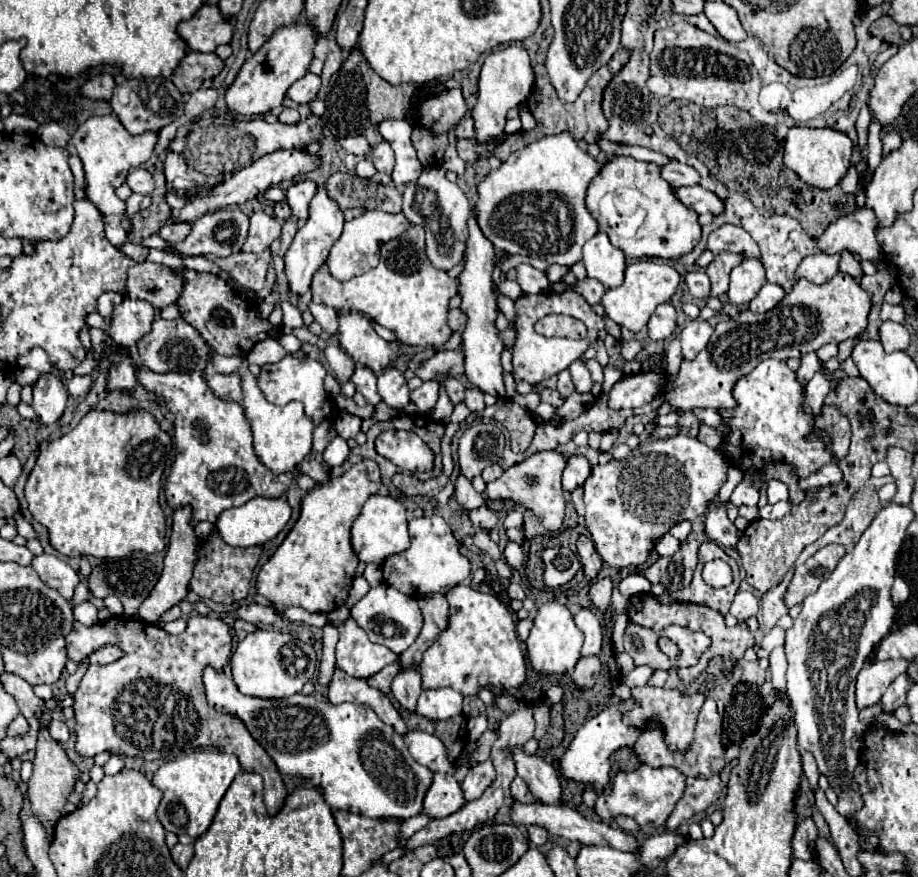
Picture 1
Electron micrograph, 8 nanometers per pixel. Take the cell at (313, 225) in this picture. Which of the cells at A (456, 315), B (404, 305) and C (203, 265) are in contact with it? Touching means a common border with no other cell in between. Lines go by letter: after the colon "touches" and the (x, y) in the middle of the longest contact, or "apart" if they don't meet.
A: apart
B: touches (314, 274)
C: apart

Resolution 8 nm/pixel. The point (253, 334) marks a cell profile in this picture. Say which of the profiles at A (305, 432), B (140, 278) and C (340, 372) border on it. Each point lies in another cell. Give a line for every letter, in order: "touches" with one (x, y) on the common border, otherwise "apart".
A: touches (226, 355)
B: touches (183, 286)
C: apart

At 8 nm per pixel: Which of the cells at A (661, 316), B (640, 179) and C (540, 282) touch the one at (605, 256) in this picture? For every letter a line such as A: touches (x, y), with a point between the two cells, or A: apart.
A: apart
B: touches (613, 244)
C: apart

